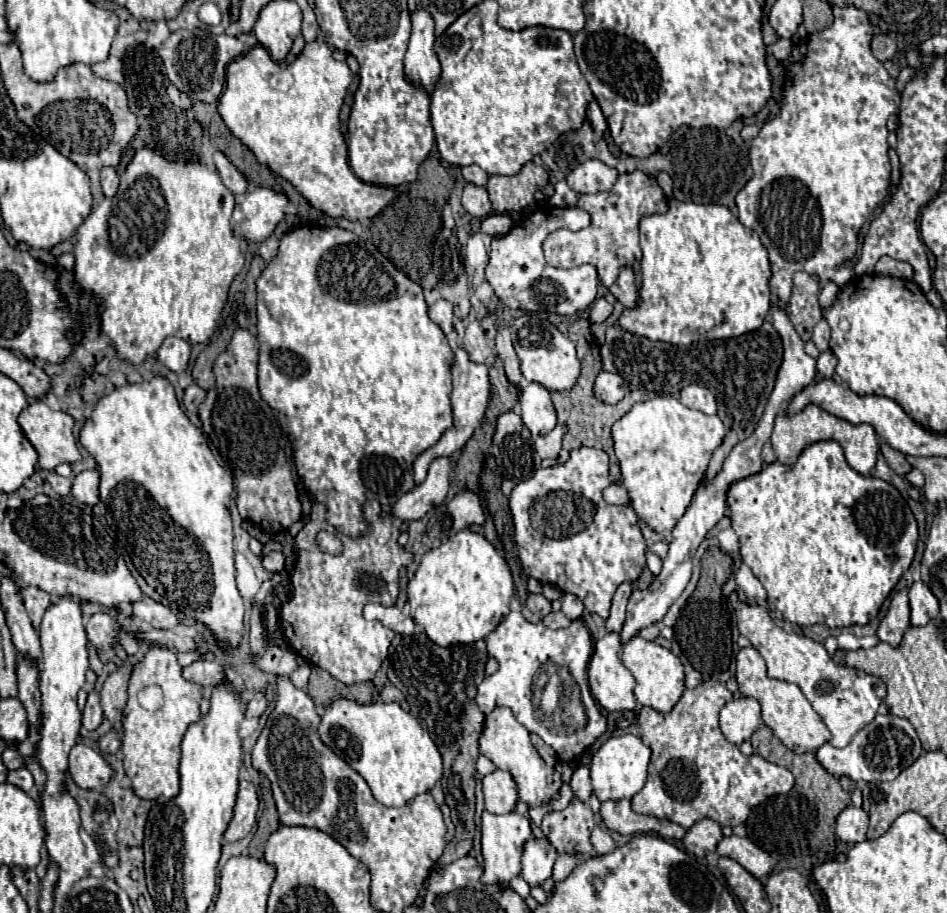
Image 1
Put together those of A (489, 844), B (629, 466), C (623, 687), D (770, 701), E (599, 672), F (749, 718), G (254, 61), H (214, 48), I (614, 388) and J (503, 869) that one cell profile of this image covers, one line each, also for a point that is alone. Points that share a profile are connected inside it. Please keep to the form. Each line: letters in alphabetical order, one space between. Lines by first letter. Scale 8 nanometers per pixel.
A J
B
C E
D
F
G
H
I

